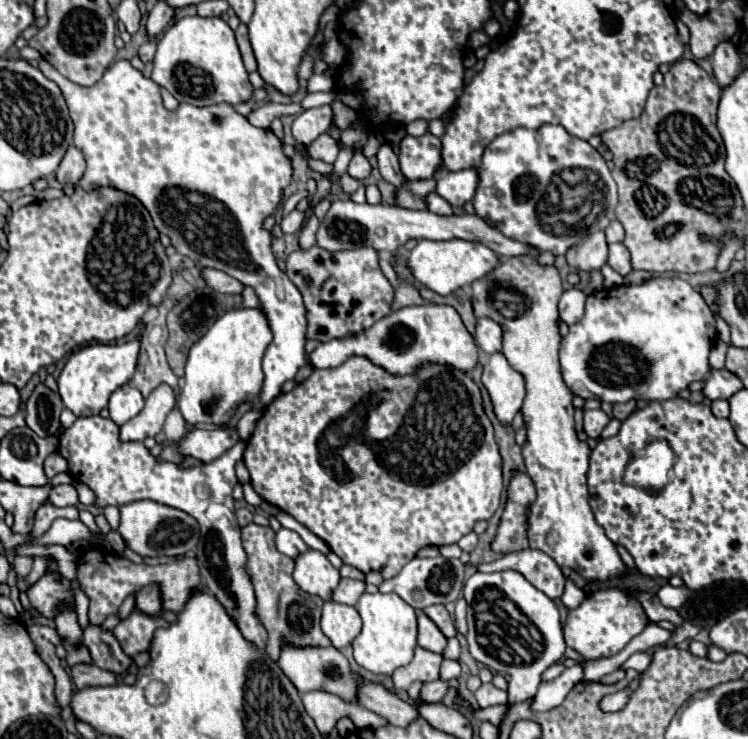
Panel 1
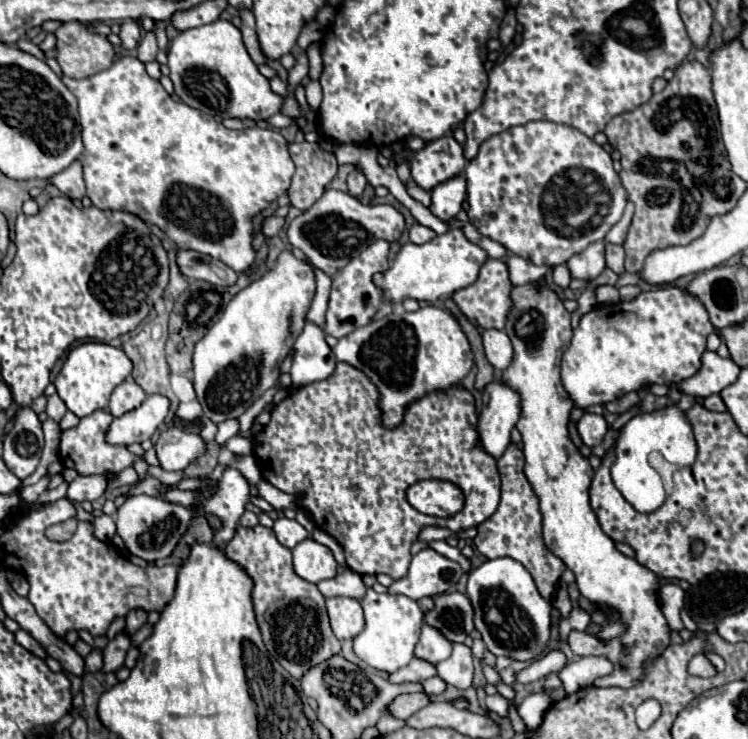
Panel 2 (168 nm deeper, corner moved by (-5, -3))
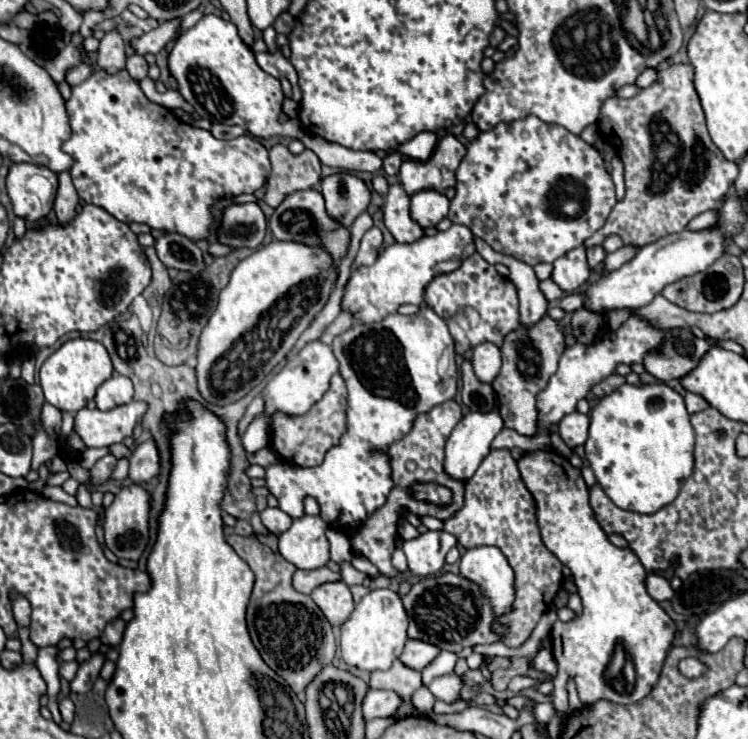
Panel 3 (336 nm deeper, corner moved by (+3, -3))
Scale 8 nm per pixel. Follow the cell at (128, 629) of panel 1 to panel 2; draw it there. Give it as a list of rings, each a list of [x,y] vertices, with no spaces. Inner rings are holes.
[[[119,634],[115,636],[103,650],[103,668],[101,672],[115,672],[117,668],[123,666],[125,654],[129,650],[129,636],[127,634]]]

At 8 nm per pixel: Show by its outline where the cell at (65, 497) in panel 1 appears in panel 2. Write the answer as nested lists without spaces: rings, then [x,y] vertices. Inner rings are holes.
[[[93,474],[93,476],[77,476],[67,490],[69,500],[97,500],[107,492],[107,484],[115,478],[115,474]]]

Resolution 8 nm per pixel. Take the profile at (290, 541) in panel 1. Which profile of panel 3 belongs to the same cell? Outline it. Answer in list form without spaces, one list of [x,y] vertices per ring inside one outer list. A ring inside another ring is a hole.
[[[265,508],[261,512],[261,520],[263,520],[265,528],[275,536],[285,532],[285,528],[289,528],[289,524],[293,524],[293,520],[279,508]]]

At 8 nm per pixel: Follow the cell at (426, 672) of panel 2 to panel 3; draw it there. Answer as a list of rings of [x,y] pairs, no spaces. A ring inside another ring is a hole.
[[[395,660],[389,670],[373,672],[371,680],[369,680],[369,686],[371,688],[381,688],[381,690],[395,690],[403,698],[403,706],[395,714],[395,720],[399,720],[399,718],[405,718],[413,712],[411,694],[419,686],[423,686],[423,682],[421,682],[421,672],[417,672],[417,670],[401,664],[399,660]]]

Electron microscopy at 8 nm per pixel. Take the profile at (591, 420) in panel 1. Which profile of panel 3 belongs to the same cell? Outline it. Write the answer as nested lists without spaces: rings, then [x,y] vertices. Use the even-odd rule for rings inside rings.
[[[571,412],[559,422],[559,434],[569,448],[585,444],[585,436],[589,436],[589,416],[581,412]]]

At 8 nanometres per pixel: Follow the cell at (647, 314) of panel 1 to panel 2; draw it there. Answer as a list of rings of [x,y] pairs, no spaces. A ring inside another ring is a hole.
[[[665,286],[641,292],[631,302],[619,302],[611,308],[597,306],[589,314],[585,314],[579,326],[573,332],[571,344],[561,360],[561,384],[575,408],[589,408],[593,404],[607,404],[615,398],[631,390],[641,390],[643,384],[675,384],[681,382],[697,368],[701,368],[701,352],[705,352],[707,336],[715,332],[713,324],[709,324],[709,316],[693,296],[685,296],[683,288]]]

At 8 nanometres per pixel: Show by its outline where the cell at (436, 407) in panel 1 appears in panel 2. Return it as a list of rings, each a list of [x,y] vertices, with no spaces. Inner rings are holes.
[[[339,362],[329,380],[297,390],[273,410],[269,424],[255,436],[255,458],[261,474],[273,486],[289,494],[301,494],[299,504],[311,514],[317,528],[331,534],[343,546],[351,570],[357,574],[389,574],[393,580],[399,580],[407,574],[411,562],[409,548],[423,526],[435,524],[453,532],[475,528],[497,510],[501,480],[493,456],[485,456],[485,452],[477,448],[477,436],[473,436],[473,424],[477,424],[475,400],[465,388],[453,386],[445,392],[433,392],[425,396],[425,400],[417,400],[417,404],[409,406],[405,424],[395,430],[381,428],[379,416],[377,388],[369,384],[369,378],[363,372]],[[429,478],[457,484],[465,494],[465,508],[451,518],[417,512],[407,502],[405,490],[411,484]]]

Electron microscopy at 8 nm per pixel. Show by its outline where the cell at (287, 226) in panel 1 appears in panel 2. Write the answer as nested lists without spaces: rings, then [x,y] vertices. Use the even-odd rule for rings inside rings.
[[[267,216],[263,222],[261,222],[261,234],[265,238],[271,238],[275,236],[285,224],[285,218],[279,218],[279,216]]]

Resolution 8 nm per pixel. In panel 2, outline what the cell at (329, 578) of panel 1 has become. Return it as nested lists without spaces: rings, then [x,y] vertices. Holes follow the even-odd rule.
[[[305,538],[293,548],[293,566],[301,578],[313,584],[333,578],[337,574],[333,552],[313,538]]]

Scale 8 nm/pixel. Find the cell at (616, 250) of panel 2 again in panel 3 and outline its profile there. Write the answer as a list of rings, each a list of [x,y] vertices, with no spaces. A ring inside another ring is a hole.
[[[593,246],[593,248],[587,248],[587,260],[589,260],[589,266],[597,266],[605,260],[607,252],[603,250],[603,246]]]

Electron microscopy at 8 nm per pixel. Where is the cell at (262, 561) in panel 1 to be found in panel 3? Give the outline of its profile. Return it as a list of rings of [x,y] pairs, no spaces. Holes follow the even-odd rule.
[[[231,534],[227,536],[227,542],[255,574],[255,586],[247,606],[247,626],[255,648],[267,666],[273,668],[293,688],[293,692],[303,692],[319,670],[335,658],[337,646],[331,624],[307,594],[293,588],[293,572],[297,568],[279,554],[277,536]]]

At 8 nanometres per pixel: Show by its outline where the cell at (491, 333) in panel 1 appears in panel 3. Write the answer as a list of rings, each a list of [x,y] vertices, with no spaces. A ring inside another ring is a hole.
[[[477,344],[471,356],[475,374],[481,382],[493,382],[501,370],[501,350],[495,344]]]

